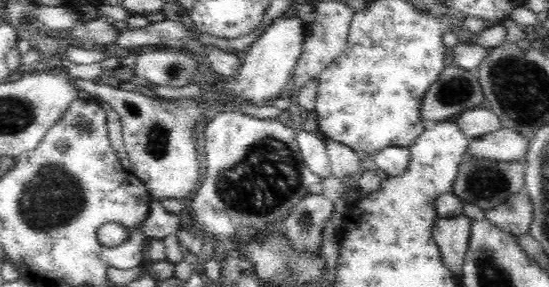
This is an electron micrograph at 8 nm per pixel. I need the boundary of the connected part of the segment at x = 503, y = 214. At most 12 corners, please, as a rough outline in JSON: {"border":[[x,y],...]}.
{"border":[[526,191],[485,210],[485,219],[515,236],[529,234]]}

